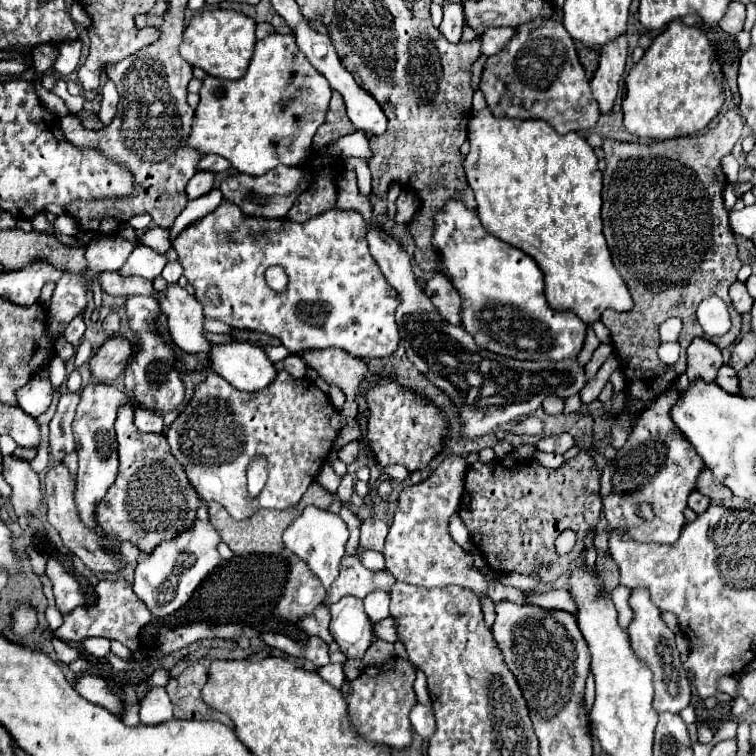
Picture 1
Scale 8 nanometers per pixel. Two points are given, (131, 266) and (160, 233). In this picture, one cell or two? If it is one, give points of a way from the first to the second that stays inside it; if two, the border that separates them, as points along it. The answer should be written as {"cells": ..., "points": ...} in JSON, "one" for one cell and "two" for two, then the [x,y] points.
{"cells":"two","points":[[136,243],[146,244],[147,246],[150,246],[153,250],[157,250],[157,252],[171,251]]}

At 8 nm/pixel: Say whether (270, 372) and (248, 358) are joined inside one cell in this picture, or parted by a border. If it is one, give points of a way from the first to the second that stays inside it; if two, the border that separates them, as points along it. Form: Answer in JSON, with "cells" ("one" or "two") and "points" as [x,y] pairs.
{"cells":"one","points":[[260,363]]}

